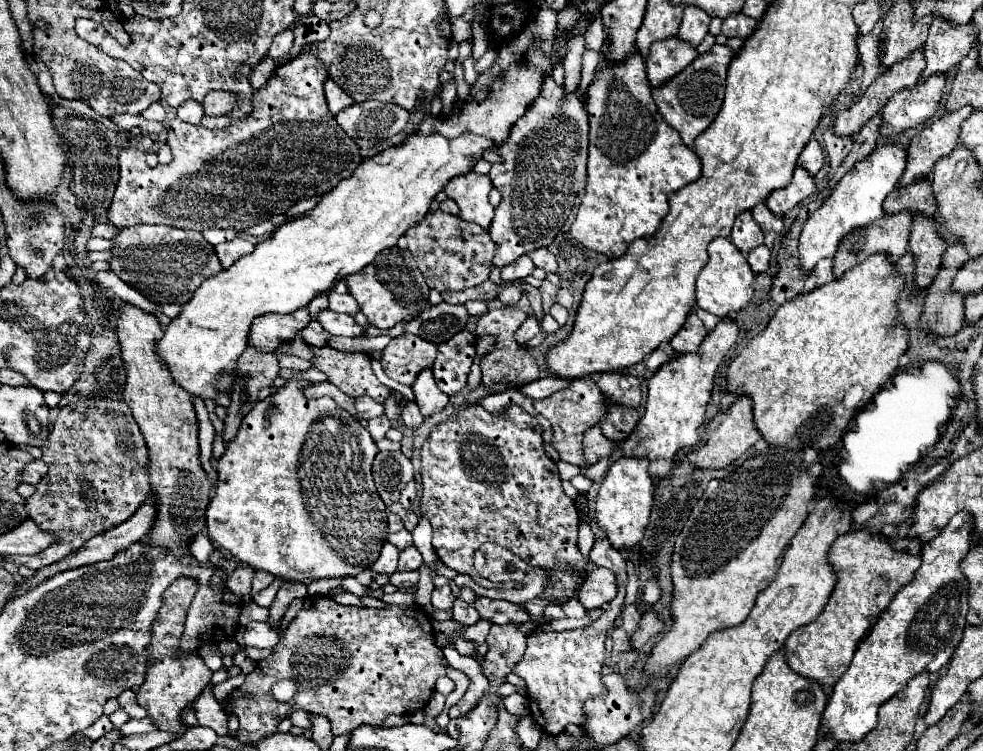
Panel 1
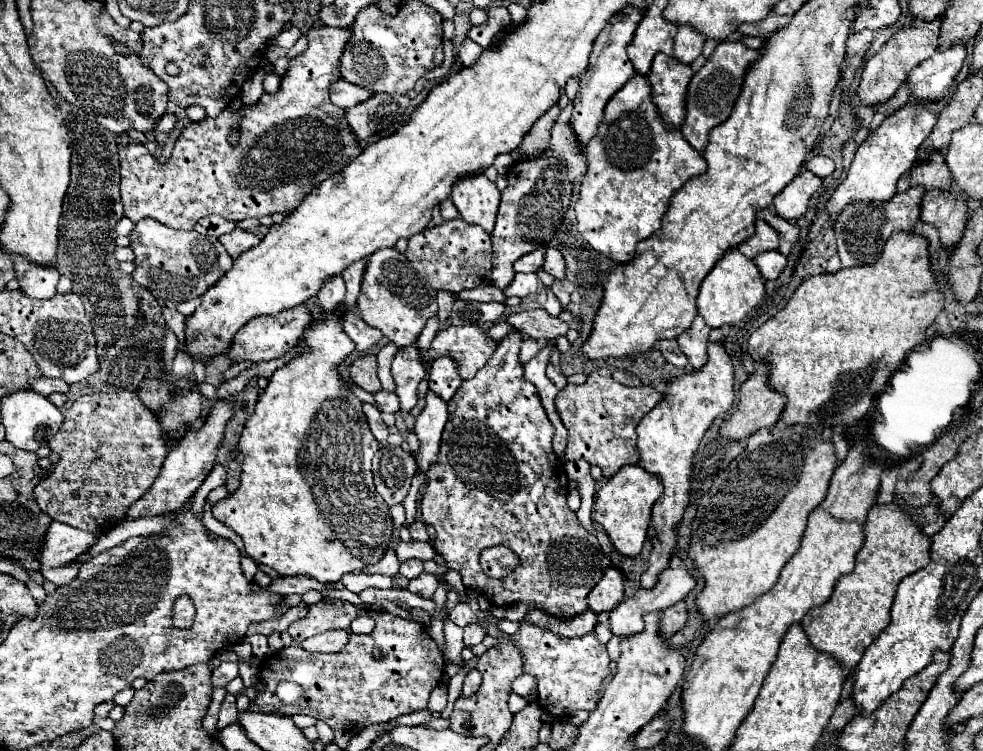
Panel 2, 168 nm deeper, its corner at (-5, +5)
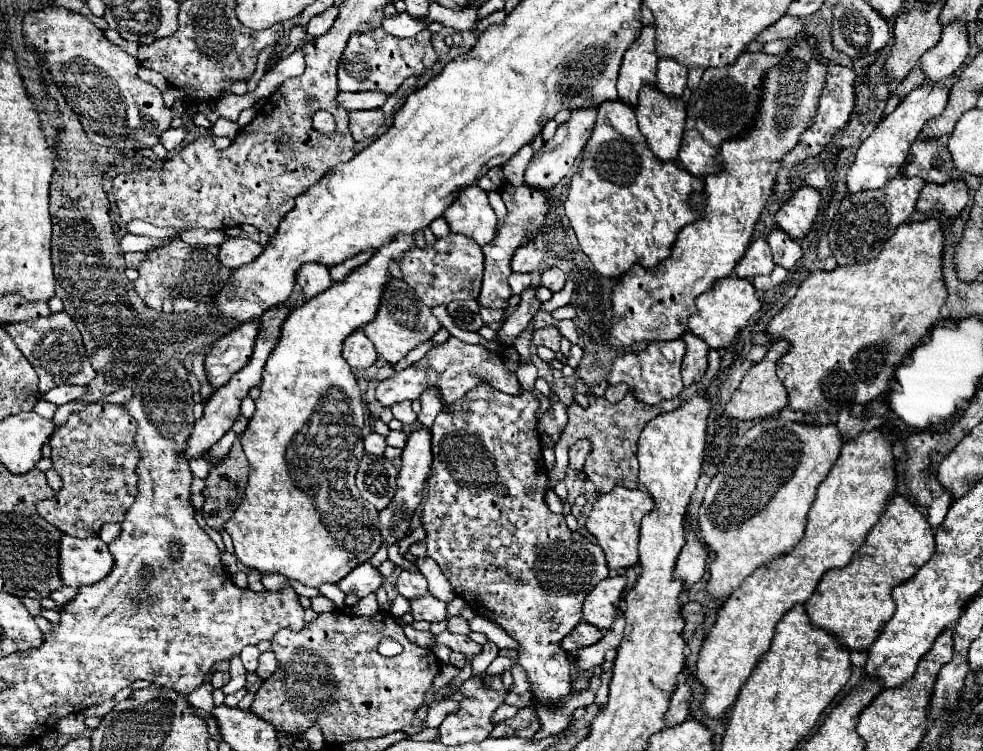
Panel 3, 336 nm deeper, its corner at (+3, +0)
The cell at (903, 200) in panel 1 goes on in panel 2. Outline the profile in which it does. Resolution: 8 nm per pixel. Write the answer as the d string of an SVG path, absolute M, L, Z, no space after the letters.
M934 150L926 162L916 164L910 172L906 172L898 180L898 190L902 192L912 186L924 186L924 190L932 190L932 188L950 190L952 182L954 178L944 162L944 154L940 150Z

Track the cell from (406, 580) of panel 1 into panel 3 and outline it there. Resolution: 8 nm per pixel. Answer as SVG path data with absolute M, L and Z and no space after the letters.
M426 593L424 597L410 601L410 613L414 619L422 619L422 621L430 621L430 623L444 621L446 603L436 599L432 593Z

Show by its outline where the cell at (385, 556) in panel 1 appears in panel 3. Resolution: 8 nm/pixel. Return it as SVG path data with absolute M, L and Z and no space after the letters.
M364 563L364 565L358 565L352 573L348 573L348 577L344 577L344 581L340 581L338 587L344 593L356 593L358 597L366 597L368 593L376 591L382 583L384 583L384 577L380 575L378 567Z

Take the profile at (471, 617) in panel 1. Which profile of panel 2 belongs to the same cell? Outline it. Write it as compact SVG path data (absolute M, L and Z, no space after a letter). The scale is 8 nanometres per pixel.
M468 624L464 628L464 646L476 646L476 644L482 644L482 638L484 638L484 630L480 624Z

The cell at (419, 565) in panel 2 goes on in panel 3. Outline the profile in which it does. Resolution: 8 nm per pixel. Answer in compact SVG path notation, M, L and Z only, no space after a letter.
M402 571L398 581L396 581L398 593L404 595L406 599L416 599L422 597L428 591L428 583L426 577L422 573L410 573L410 571Z

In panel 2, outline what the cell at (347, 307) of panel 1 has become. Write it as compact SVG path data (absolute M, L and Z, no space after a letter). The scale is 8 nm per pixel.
M332 276L332 278L328 278L322 284L322 288L318 292L320 306L326 312L332 312L332 310L336 310L344 302L344 294L346 294L346 286L344 286L342 276Z

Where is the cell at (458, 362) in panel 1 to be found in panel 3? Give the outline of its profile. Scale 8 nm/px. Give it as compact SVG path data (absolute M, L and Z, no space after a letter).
M428 389L420 395L420 403L422 403L422 411L418 413L418 421L426 427L430 427L436 419L436 415L442 411L442 401L440 401L440 393L436 393L436 389Z

